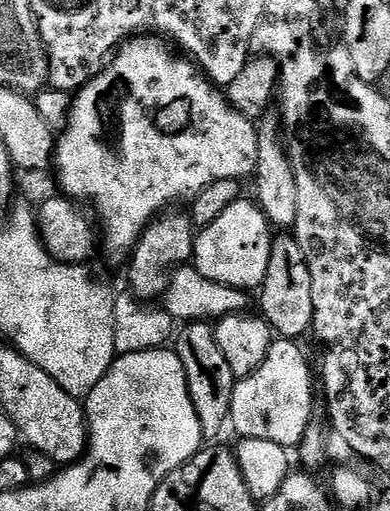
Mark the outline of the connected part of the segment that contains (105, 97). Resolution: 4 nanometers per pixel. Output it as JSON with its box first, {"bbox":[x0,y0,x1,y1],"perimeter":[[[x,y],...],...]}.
{"bbox":[55,35,258,257],"perimeter":[[[157,35],[134,37],[126,40],[101,72],[96,73],[86,85],[76,90],[72,98],[69,119],[55,141],[55,170],[57,169],[57,181],[61,184],[60,192],[75,201],[92,206],[96,220],[103,230],[103,249],[106,249],[113,257],[121,257],[124,253],[126,256],[132,254],[137,241],[143,235],[145,228],[153,222],[154,217],[176,206],[173,205],[176,201],[188,202],[216,181],[241,181],[246,179],[245,177],[252,178],[257,171],[257,131],[258,126],[250,118],[244,117],[230,103],[228,96],[214,85],[190,58],[174,51],[168,40]]]}

